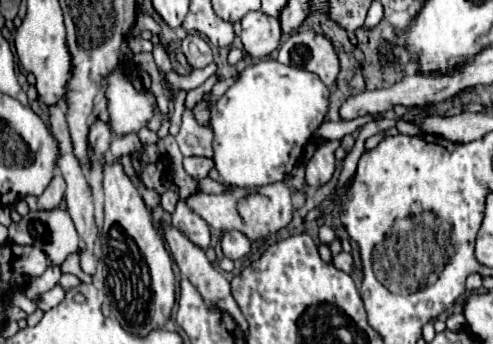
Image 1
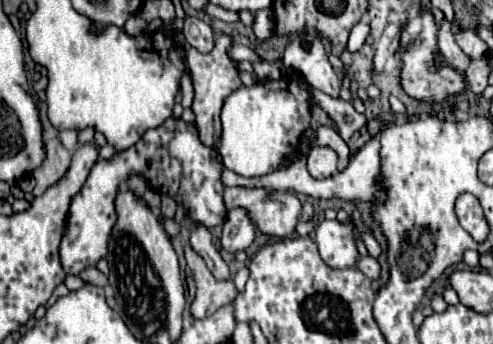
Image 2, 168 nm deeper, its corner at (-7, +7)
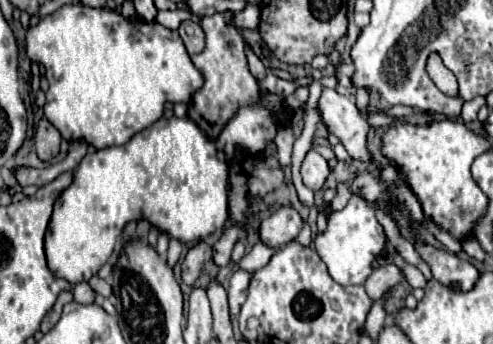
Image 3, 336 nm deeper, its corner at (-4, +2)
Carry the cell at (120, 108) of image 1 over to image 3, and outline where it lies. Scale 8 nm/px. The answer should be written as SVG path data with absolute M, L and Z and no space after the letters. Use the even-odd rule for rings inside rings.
M84 4L58 8L54 14L44 16L36 26L28 28L26 50L32 62L46 68L50 82L44 116L56 126L64 140L84 140L98 150L126 144L134 134L162 118L166 102L190 102L192 94L204 82L176 30L168 30L156 22L142 24L142 20L126 20L108 8L88 8Z

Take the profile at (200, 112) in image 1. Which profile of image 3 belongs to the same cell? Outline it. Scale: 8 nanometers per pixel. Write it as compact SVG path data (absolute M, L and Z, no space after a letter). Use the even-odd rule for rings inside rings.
M232 12L206 16L202 20L202 28L206 32L206 48L192 56L194 66L204 76L204 86L194 92L188 104L188 118L200 126L200 130L210 138L216 140L226 122L236 114L236 110L246 104L254 104L260 100L260 86L256 78L248 70L248 60L244 54L244 40L238 30L230 24Z

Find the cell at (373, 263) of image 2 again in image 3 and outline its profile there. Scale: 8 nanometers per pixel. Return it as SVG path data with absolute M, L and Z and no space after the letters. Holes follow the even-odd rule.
M388 264L388 266L374 268L368 280L364 282L364 288L372 300L380 300L384 292L394 284L398 284L400 280L404 280L404 274L400 272L400 268L396 268L396 264Z

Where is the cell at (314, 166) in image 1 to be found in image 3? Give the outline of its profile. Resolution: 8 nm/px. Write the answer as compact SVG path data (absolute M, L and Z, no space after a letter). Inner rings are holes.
M310 150L306 154L306 158L304 158L304 162L302 162L302 170L300 172L302 172L304 184L310 190L318 192L324 186L326 178L330 176L330 166L328 166L328 162L320 154L316 154L314 150Z

